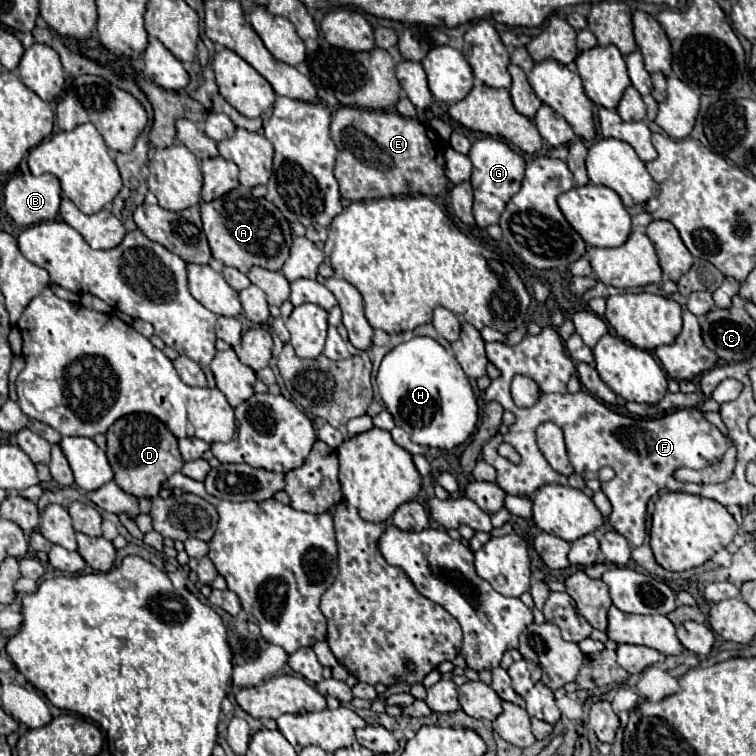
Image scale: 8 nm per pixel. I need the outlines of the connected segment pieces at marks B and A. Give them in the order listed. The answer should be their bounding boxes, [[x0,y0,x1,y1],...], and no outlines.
[[3,174,61,226],[201,186,291,274]]

